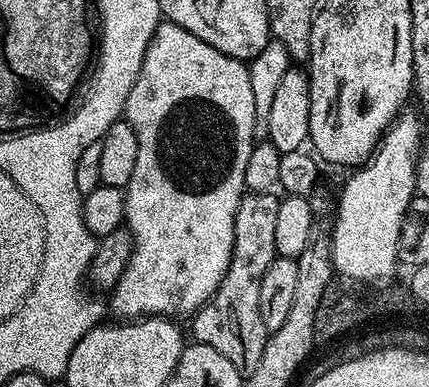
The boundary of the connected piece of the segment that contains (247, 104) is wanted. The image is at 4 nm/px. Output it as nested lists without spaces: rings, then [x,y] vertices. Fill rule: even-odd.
[[[163,20],[155,28],[153,33],[153,39],[151,44],[147,44],[147,52],[143,56],[143,64],[139,68],[139,76],[135,80],[135,84],[131,88],[131,92],[127,96],[127,104],[125,105],[125,113],[123,115],[124,121],[131,124],[131,128],[135,128],[135,137],[139,140],[139,156],[135,163],[135,173],[131,175],[131,180],[123,187],[125,191],[125,222],[127,223],[127,229],[133,236],[133,255],[131,260],[127,264],[127,268],[123,272],[123,276],[119,276],[119,280],[112,288],[111,293],[107,298],[107,306],[114,314],[114,319],[117,320],[136,320],[139,318],[171,318],[174,320],[182,320],[181,318],[188,319],[190,316],[197,313],[197,310],[203,304],[207,304],[207,300],[211,300],[211,296],[215,292],[215,288],[219,288],[219,284],[223,280],[223,276],[227,272],[227,268],[231,262],[231,252],[233,251],[233,245],[235,244],[235,212],[239,208],[241,203],[242,194],[246,193],[245,189],[245,173],[247,172],[247,160],[251,160],[251,152],[255,145],[255,139],[253,133],[255,132],[255,120],[259,116],[259,106],[257,110],[257,90],[253,87],[253,78],[249,75],[249,70],[244,61],[239,58],[232,58],[227,56],[223,52],[219,52],[219,48],[211,48],[211,44],[203,44],[203,40],[199,40],[199,36],[195,36],[191,32],[187,32],[183,28],[179,28],[179,24],[174,22]]]

